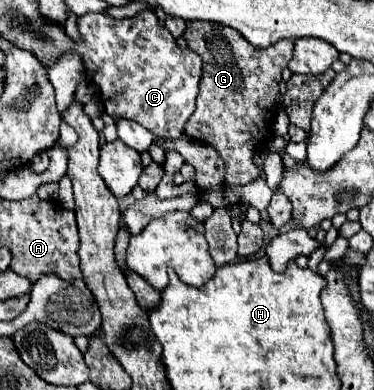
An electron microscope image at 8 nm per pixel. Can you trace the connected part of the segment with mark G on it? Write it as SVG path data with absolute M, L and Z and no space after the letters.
M189 23L185 31L185 41L191 51L195 51L203 59L203 75L199 79L199 95L195 113L185 123L185 135L193 141L211 145L225 163L225 185L249 185L265 177L265 173L255 165L253 157L259 147L267 147L273 139L273 119L277 115L277 99L279 99L279 81L281 71L289 65L293 55L293 41L281 41L281 45L271 45L267 49L251 47L239 33L229 27L219 27L215 23Z

